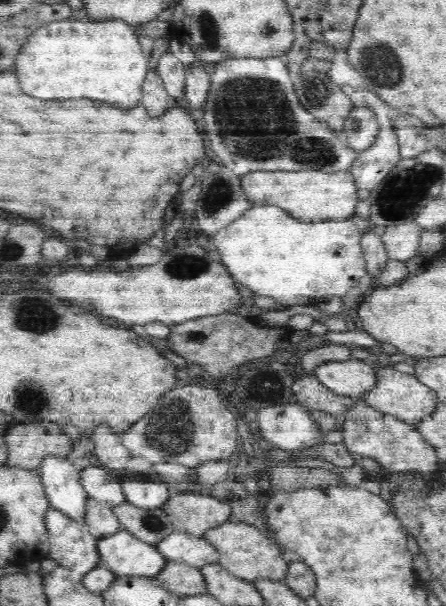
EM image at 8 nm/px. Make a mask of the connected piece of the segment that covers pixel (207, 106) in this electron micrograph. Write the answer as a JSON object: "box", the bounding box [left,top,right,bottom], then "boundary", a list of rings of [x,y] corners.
{"box":[202,57,360,175],"boundary":[[[269,57],[266,59],[258,58],[229,58],[216,63],[213,74],[210,74],[210,89],[208,90],[208,98],[204,104],[202,124],[205,126],[205,132],[207,132],[207,138],[209,138],[209,144],[211,144],[211,150],[217,154],[217,158],[220,159],[221,164],[227,167],[232,173],[237,175],[246,175],[249,172],[255,171],[325,171],[328,172],[343,172],[350,170],[351,165],[357,158],[359,158],[360,151],[354,151],[343,140],[341,134],[336,131],[332,131],[329,126],[323,121],[317,120],[307,108],[305,108],[298,96],[296,95],[294,83],[296,73],[289,68],[281,60],[280,57]]]}

